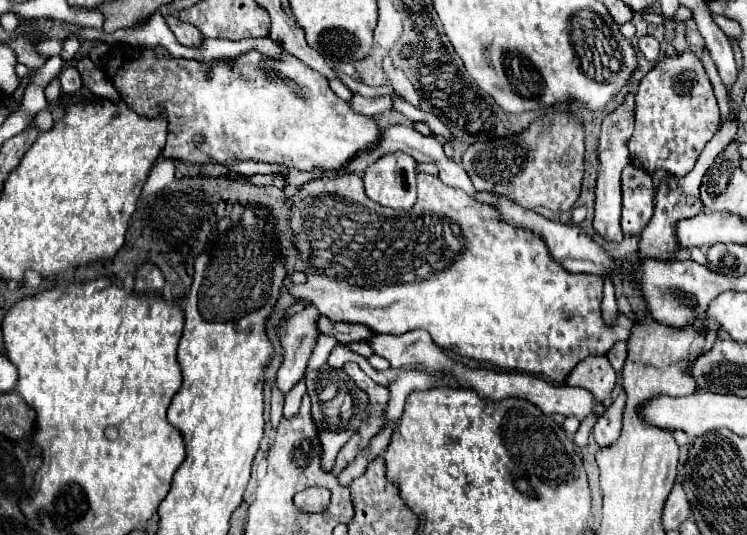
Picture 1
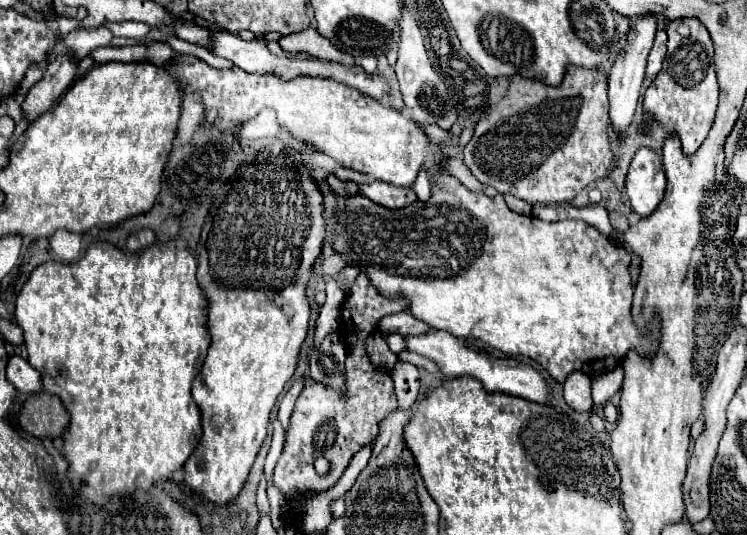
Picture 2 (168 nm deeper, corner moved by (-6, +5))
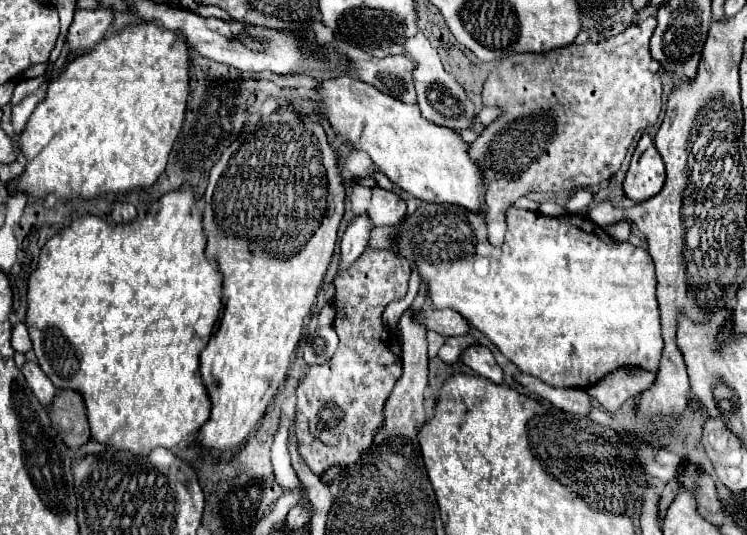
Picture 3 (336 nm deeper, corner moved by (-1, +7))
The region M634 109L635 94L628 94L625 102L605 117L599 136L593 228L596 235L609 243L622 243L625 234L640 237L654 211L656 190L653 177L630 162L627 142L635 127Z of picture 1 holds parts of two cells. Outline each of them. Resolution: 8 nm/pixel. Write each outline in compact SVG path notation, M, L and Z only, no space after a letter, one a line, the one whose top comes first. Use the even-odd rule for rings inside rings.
M628 94L625 102L615 111L608 114L602 122L599 136L598 178L595 189L595 206L593 228L596 235L600 235L609 243L622 243L624 232L621 229L621 173L631 164L627 142L633 135L635 127L635 94Z
M627 165L621 173L621 229L626 235L640 237L654 211L653 177L646 171Z

